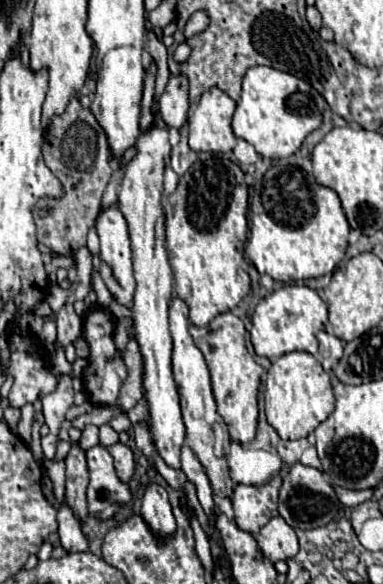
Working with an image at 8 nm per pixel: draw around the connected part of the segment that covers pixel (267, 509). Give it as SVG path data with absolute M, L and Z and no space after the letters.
M285 464L281 468L281 472L275 474L267 484L261 484L261 486L239 484L235 488L233 508L235 508L235 522L241 530L257 536L259 530L271 518L279 516L279 512L277 512L279 488L281 488L287 472L289 472L289 464Z

